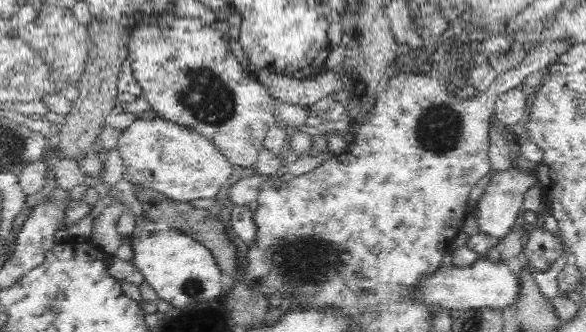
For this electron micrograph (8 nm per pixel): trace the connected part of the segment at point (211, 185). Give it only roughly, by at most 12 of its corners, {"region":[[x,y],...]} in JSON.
{"region":[[165,118],[121,132],[126,174],[177,202],[213,199],[233,164]]}

